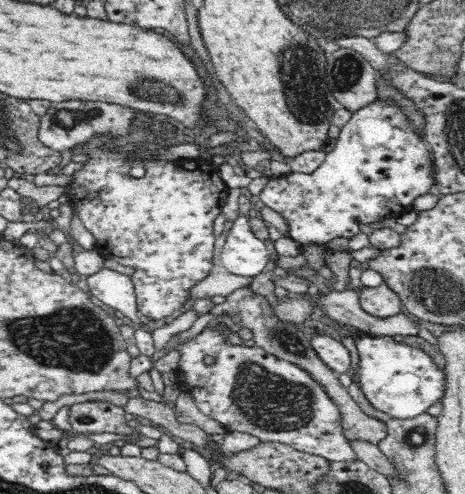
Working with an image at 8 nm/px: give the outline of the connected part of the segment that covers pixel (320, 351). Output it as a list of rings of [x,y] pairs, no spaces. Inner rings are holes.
[[[324,334],[310,335],[310,345],[316,356],[337,374],[346,373],[350,366],[348,350],[336,339]]]

